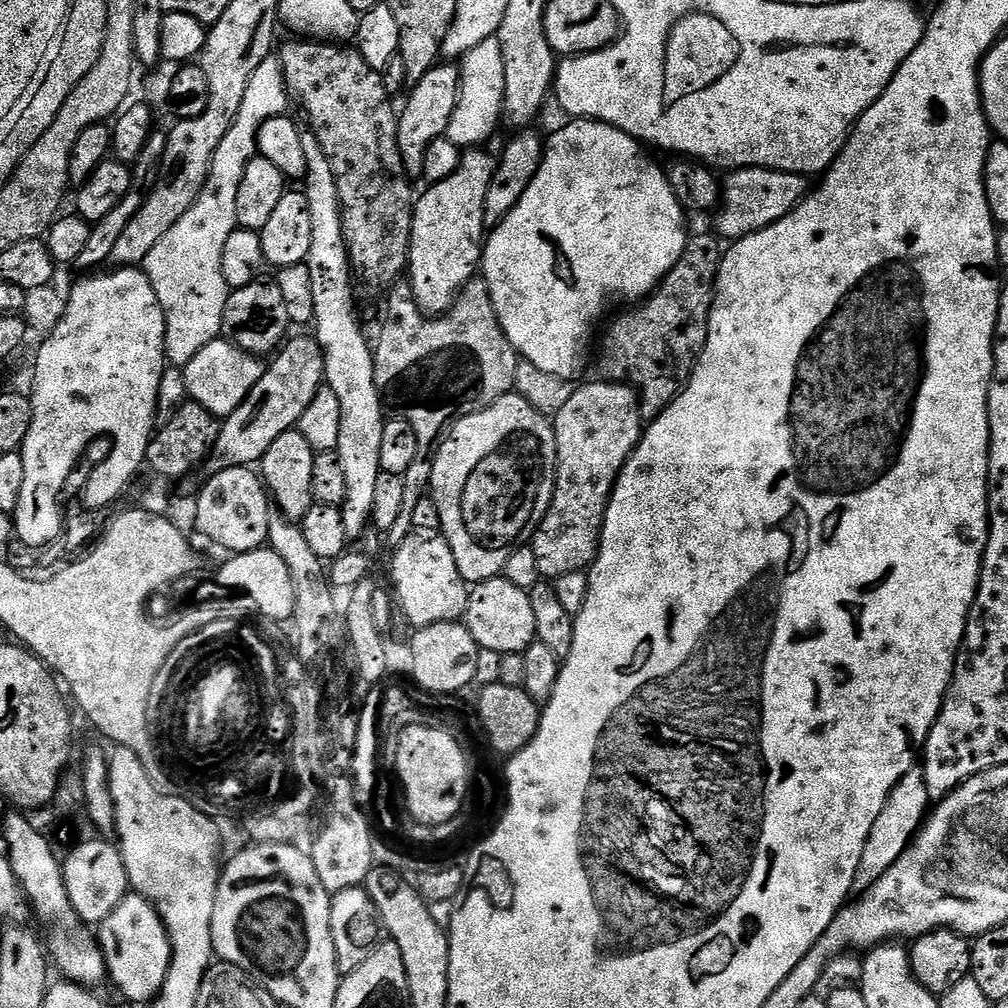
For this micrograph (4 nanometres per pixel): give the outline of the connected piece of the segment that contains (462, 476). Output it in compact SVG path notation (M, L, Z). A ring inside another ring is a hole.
M509 394L498 398L488 408L482 409L469 416L462 417L451 425L450 431L443 437L442 443L435 449L435 457L432 460L432 483L430 485L430 500L436 503L436 512L440 515L440 528L450 550L454 554L454 562L458 562L458 570L462 578L469 585L481 584L484 580L492 580L503 573L506 566L506 558L510 558L513 548L521 543L520 535L524 538L531 537L536 531L541 516L548 509L548 503L552 501L552 490L556 487L556 430L553 421L547 415L540 413L522 396Z

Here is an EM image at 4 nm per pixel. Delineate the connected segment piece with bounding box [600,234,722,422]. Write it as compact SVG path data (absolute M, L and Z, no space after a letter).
M693 235L688 241L688 245L684 248L682 258L678 258L678 262L669 270L664 279L660 281L660 285L656 287L655 292L651 296L639 301L635 306L629 307L627 310L621 311L616 321L609 326L604 332L604 341L600 344L600 372L605 381L614 384L627 384L633 389L638 397L638 405L640 407L640 419L644 422L651 422L663 412L668 403L675 398L680 389L688 382L692 371L696 369L696 362L700 359L700 353L704 351L704 343L708 337L708 314L712 311L712 302L716 295L716 274L720 271L720 261L722 259L721 241L715 235L695 236Z

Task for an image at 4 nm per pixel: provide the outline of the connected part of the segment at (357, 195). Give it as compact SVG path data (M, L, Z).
M308 38L293 41L281 48L279 45L278 59L289 97L300 103L308 119L307 127L329 159L337 184L341 228L351 261L351 275L368 288L387 290L405 275L408 267L414 207L414 192L412 196L412 188L408 185L411 184L410 178L404 173L402 154L398 150L398 112L395 107L392 109L393 97L388 94L381 73L368 65L356 47L341 46L336 42L313 42Z

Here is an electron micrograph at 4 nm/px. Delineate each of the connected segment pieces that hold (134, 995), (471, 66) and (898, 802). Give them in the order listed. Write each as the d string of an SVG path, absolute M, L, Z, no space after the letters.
M129 894L114 906L114 910L98 926L98 939L100 952L108 967L108 980L116 983L116 988L132 1004L144 1004L156 999L160 994L160 987L164 984L164 978L168 973L168 966L172 961L172 947L168 942L168 931L160 920L156 909L141 896Z
M495 36L486 38L486 42L478 42L474 50L470 50L459 61L460 93L454 106L454 114L450 118L450 126L446 133L447 139L461 146L480 146L491 134L488 123L492 116L488 111L493 108L496 114L504 111L504 91L506 90L506 66L502 58L502 46Z
M913 770L908 772L894 786L886 806L882 806L882 814L878 814L878 818L870 830L870 838L866 838L866 846L862 850L862 862L858 862L858 870L856 871L855 887L857 889L868 888L874 882L878 882L878 878L882 878L882 874L908 848L929 808L930 797L923 771Z

